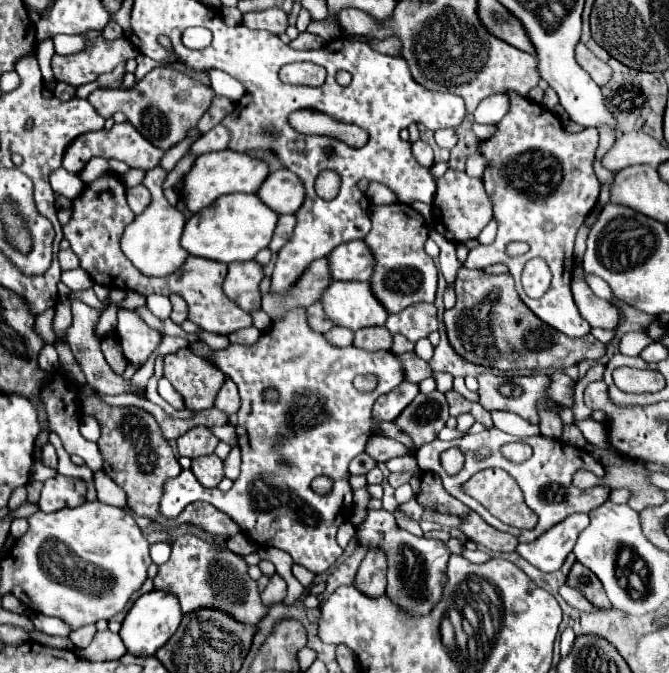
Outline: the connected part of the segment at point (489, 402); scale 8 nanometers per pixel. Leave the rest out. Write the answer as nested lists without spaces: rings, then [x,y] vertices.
[[[479,374],[479,396],[481,406],[485,410],[509,410],[529,420],[531,424],[539,422],[535,402],[539,398],[547,398],[545,388],[549,384],[549,376],[531,374],[531,376],[495,376],[495,374]]]

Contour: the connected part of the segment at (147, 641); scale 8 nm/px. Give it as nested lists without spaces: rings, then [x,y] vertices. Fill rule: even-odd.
[[[151,590],[151,592],[143,594],[135,600],[135,604],[131,606],[131,610],[127,612],[127,616],[121,624],[119,636],[121,636],[129,654],[133,654],[133,656],[153,656],[175,634],[175,630],[181,622],[181,616],[183,616],[183,612],[181,612],[175,596],[171,596],[167,592],[161,592],[161,590]]]

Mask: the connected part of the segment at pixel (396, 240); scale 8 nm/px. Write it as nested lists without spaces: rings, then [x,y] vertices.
[[[395,202],[389,206],[373,206],[371,222],[373,228],[365,236],[365,244],[375,258],[375,268],[369,278],[373,296],[389,314],[395,314],[415,302],[433,302],[437,290],[437,268],[425,252],[425,242],[429,238],[425,218],[409,204]]]

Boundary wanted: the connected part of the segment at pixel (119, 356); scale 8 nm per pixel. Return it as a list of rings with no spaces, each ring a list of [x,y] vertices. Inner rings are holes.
[[[109,336],[109,338],[105,338],[105,340],[101,342],[101,350],[103,350],[103,356],[105,356],[107,364],[113,368],[113,372],[121,374],[121,372],[129,366],[129,362],[127,362],[125,356],[123,356],[121,344],[119,344],[113,336]]]

